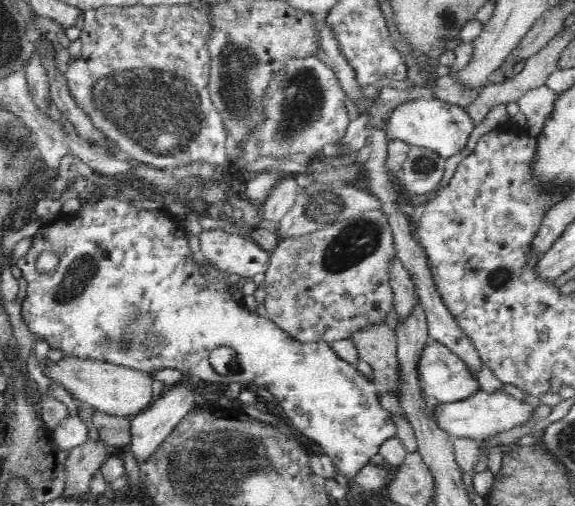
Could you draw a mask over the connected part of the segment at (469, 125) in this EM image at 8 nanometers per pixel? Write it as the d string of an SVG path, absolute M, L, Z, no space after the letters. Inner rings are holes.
M435 98L405 101L403 105L399 105L392 114L388 115L384 125L389 139L400 139L409 146L432 149L445 160L455 157L457 153L465 149L475 129L473 117L464 107Z

